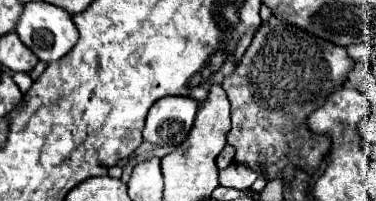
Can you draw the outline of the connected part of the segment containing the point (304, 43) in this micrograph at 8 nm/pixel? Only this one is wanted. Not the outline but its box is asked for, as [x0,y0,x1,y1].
[222,16,354,182]

